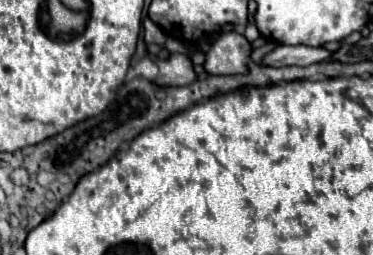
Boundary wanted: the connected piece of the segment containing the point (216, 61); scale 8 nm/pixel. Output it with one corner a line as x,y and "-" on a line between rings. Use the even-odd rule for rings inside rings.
238,31
220,35
208,49
204,71
210,75
236,75
246,73
250,43

